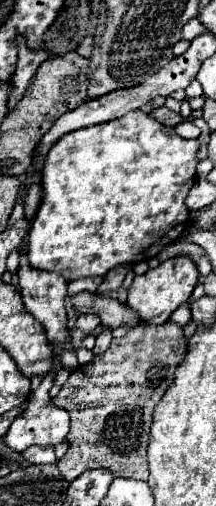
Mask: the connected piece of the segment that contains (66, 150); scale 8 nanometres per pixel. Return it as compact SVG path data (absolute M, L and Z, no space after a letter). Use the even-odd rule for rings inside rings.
M130 111L112 123L64 135L50 149L42 171L42 205L28 233L28 259L32 267L56 271L68 281L76 281L90 275L106 275L118 265L156 257L162 247L188 231L190 211L184 199L196 183L198 147L198 139L184 139L172 127L158 123L142 111Z

